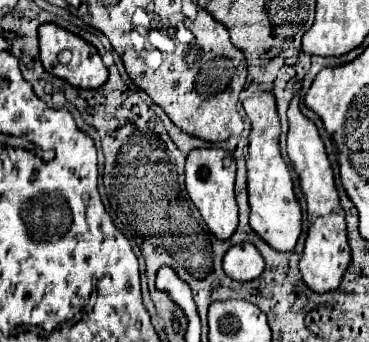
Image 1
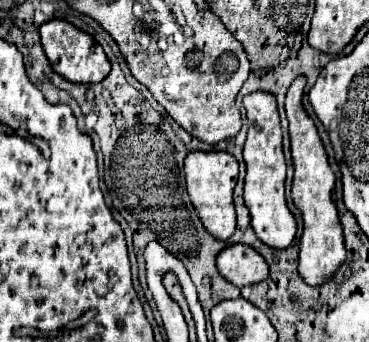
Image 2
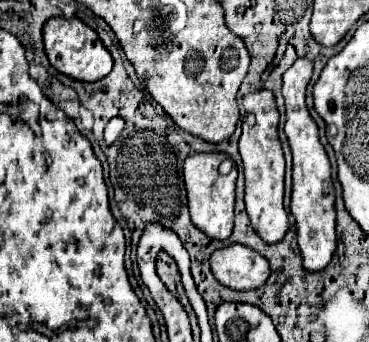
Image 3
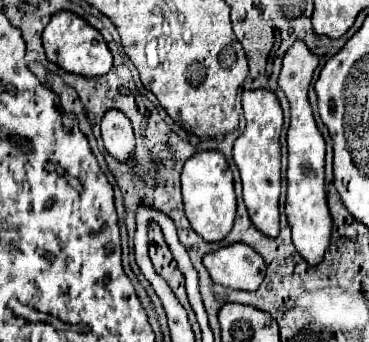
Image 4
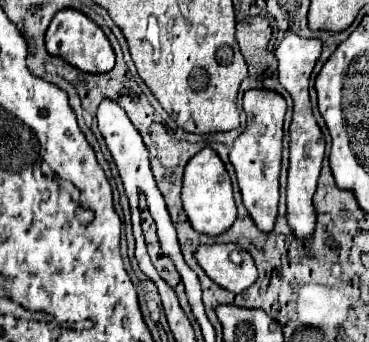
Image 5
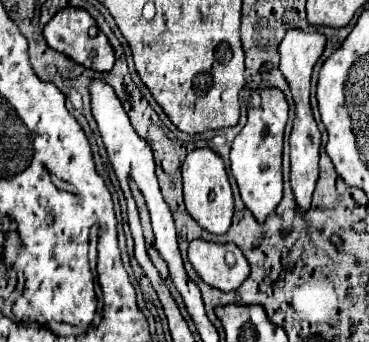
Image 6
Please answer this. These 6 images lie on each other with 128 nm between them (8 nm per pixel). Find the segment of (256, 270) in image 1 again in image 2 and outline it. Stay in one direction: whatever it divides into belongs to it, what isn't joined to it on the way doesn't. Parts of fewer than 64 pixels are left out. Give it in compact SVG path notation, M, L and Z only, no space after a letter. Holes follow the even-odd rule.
M232 244L216 258L218 272L234 286L252 286L268 278L266 260L246 244Z

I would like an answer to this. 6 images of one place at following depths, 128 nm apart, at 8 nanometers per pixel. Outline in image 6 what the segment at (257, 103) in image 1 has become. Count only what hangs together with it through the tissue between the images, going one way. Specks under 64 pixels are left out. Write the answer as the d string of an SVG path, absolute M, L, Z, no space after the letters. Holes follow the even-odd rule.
M264 88L260 90L260 96L262 106L248 108L248 122L232 142L230 168L244 206L256 216L256 220L264 222L282 200L282 138L288 120L288 102L276 88Z

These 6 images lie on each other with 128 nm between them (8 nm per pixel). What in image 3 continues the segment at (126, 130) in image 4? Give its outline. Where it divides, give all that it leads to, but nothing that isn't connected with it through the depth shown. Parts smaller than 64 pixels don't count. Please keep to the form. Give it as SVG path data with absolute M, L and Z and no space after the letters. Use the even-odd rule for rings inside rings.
M112 118L108 124L106 124L106 130L104 130L104 140L106 140L106 144L114 144L120 136L122 136L122 132L124 132L124 120L122 118Z

